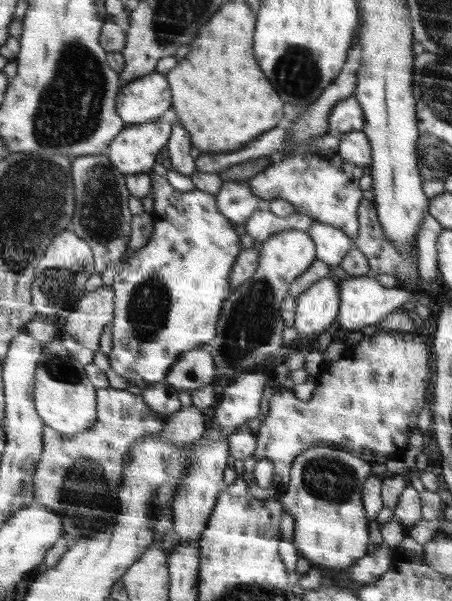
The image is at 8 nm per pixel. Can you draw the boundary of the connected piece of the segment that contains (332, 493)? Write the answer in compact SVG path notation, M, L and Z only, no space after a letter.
M327 445L320 446L319 449L306 449L306 452L303 452L293 462L293 468L290 472L289 488L280 501L283 501L283 509L287 511L287 515L289 515L294 522L295 547L298 549L299 554L302 557L307 558L312 565L319 563L319 565L327 565L327 569L343 569L352 567L355 564L355 561L361 560L362 557L367 556L367 549L369 549L369 529L367 529L367 517L365 517L366 509L363 509L362 486L365 479L368 479L369 476L373 475L370 466L370 463L362 461L362 458L357 458L355 455L349 454L345 450Z

